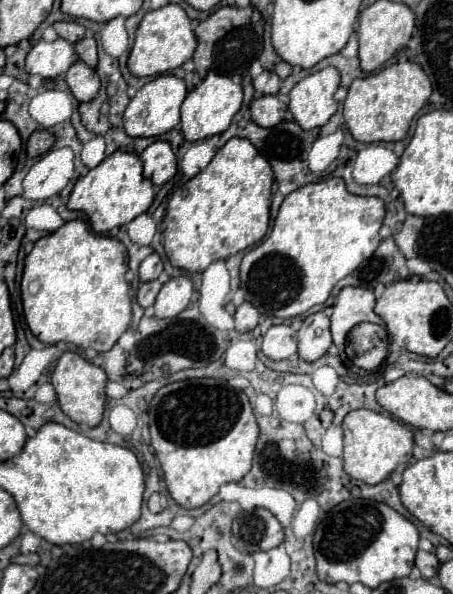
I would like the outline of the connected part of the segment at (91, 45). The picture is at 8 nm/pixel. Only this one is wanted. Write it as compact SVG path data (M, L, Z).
M85 37L81 41L75 43L75 51L79 55L79 59L83 63L87 63L89 67L95 67L97 65L97 43L93 37Z

